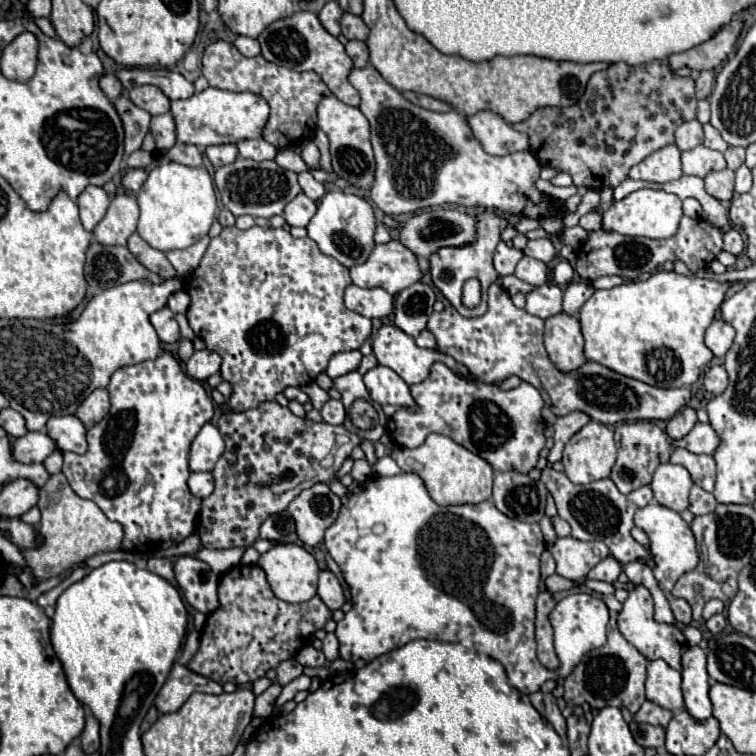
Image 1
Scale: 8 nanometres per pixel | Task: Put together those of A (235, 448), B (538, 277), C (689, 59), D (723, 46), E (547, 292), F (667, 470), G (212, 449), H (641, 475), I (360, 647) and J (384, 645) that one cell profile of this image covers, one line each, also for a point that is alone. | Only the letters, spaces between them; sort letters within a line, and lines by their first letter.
A
B
C D
E
F
G
H
I J

